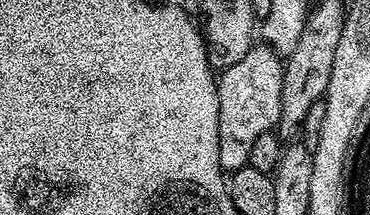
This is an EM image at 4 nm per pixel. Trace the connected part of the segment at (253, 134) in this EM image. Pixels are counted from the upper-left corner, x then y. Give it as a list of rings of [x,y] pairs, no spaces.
[[[259,43],[239,63],[218,74],[219,154],[224,174],[230,175],[244,169],[250,162],[253,143],[278,126],[284,64],[284,58],[271,46]]]

